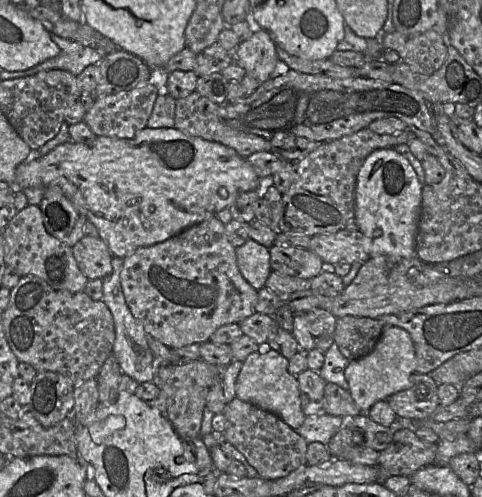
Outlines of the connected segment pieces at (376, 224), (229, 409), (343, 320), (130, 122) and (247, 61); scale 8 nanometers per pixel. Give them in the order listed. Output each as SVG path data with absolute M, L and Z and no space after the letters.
M393 148L375 150L365 159L356 179L354 217L358 230L370 242L370 257L417 257L415 238L421 215L422 188L411 164Z
M237 397L225 406L222 413L227 420L227 426L223 432L224 437L245 456L248 463L257 471L258 477L276 480L307 465L308 443L274 413Z
M344 316L337 318L334 342L350 361L369 354L380 339L385 326L379 319Z
M149 82L131 90L96 97L92 107L86 111L83 121L98 136L130 139L147 127L158 89Z
M266 30L254 32L248 39L238 43L234 56L236 63L246 74L254 77L259 83L277 75L279 59L276 44Z

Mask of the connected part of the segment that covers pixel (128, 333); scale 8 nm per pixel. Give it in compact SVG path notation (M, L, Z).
M113 256L112 272L102 279L102 300L110 309L114 320L115 339L113 343L112 354L116 357L122 372L140 384L142 382L153 381L154 379L153 353L148 345L148 333L144 329L142 323L133 316L125 301L120 281L122 266L123 258Z

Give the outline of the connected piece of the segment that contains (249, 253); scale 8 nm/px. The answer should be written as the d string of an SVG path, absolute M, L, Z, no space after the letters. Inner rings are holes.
M249 238L235 252L237 266L245 280L256 290L265 287L272 271L269 248Z

